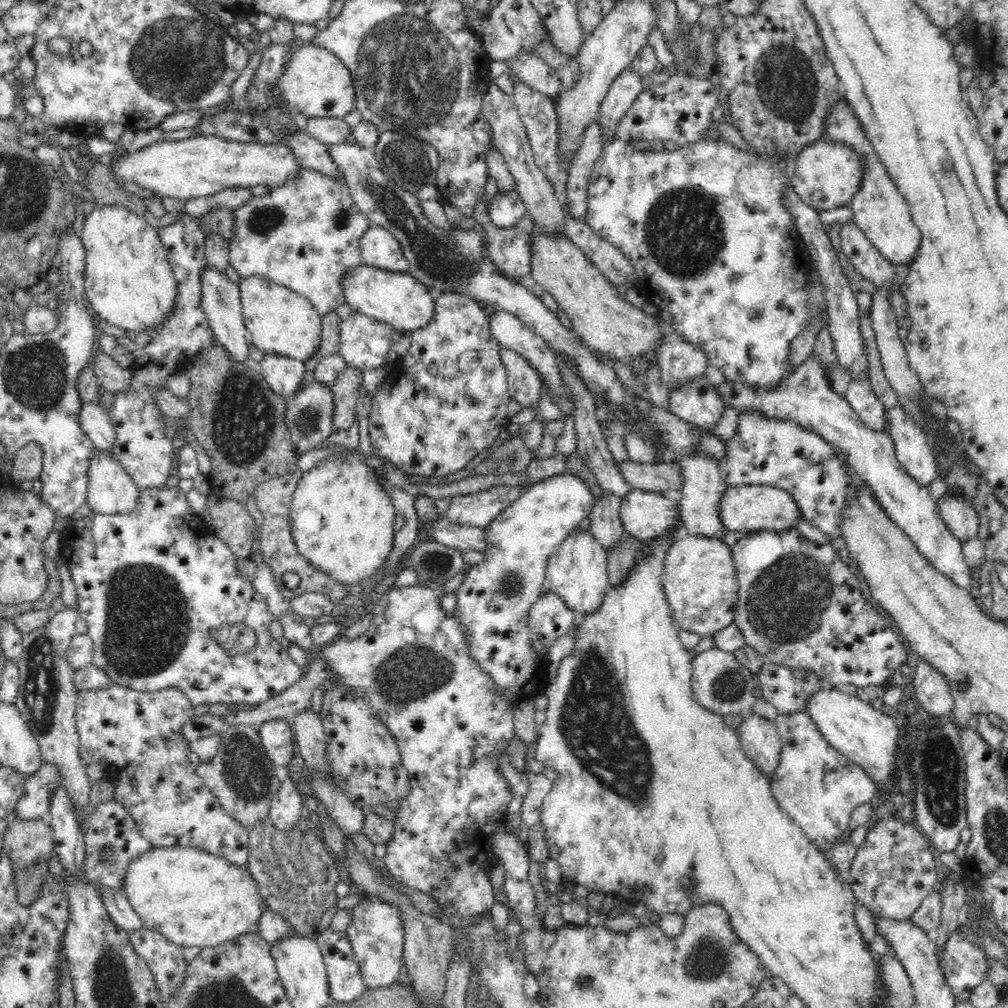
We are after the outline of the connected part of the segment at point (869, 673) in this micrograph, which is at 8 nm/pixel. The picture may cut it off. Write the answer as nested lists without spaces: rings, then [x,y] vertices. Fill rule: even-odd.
[[[768,529],[747,532],[747,535],[742,535],[742,538],[731,546],[731,551],[740,586],[737,611],[733,623],[738,625],[738,628],[743,632],[747,645],[763,656],[764,662],[783,664],[788,668],[813,672],[818,676],[822,676],[829,686],[841,688],[848,684],[854,684],[857,688],[864,688],[868,685],[879,685],[882,681],[886,682],[898,678],[900,666],[908,661],[906,648],[904,648],[902,641],[898,639],[896,632],[892,631],[892,628],[886,624],[886,620],[870,605],[870,600],[866,600],[866,596],[862,596],[862,580],[859,580],[850,566],[842,562],[840,555],[838,555],[831,543],[817,544],[814,541],[809,541],[799,534],[796,529],[789,531]]]

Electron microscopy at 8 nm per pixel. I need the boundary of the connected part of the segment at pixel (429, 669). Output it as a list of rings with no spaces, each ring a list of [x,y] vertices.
[[[406,586],[393,588],[381,592],[376,601],[367,608],[372,613],[372,624],[369,629],[355,639],[337,640],[320,652],[318,657],[326,661],[326,665],[332,671],[332,679],[329,683],[340,683],[348,691],[368,699],[378,715],[378,719],[389,729],[389,732],[397,740],[401,754],[401,761],[408,773],[410,792],[406,798],[402,798],[396,815],[392,838],[387,842],[386,855],[383,857],[387,872],[402,884],[411,889],[418,889],[430,896],[434,896],[444,914],[460,914],[462,916],[476,916],[483,912],[490,912],[494,904],[494,887],[491,885],[488,869],[492,861],[498,860],[493,853],[493,834],[498,825],[503,825],[503,817],[508,803],[513,798],[511,786],[505,776],[499,771],[499,758],[506,753],[511,740],[516,736],[514,727],[513,708],[517,704],[513,698],[505,698],[503,692],[499,692],[492,679],[484,674],[477,662],[469,655],[469,646],[463,631],[463,626],[456,617],[448,617],[439,603],[440,597],[430,587]]]

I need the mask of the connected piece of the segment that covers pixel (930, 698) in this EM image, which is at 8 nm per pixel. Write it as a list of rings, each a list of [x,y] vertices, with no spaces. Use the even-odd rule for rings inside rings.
[[[916,659],[912,670],[915,696],[922,708],[933,718],[949,719],[955,700],[946,677],[930,663]]]

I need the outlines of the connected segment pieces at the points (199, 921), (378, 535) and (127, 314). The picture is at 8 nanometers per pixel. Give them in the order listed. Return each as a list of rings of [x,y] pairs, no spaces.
[[[192,846],[152,847],[133,858],[123,876],[122,891],[146,929],[157,930],[167,941],[180,947],[220,946],[239,935],[255,932],[261,912],[268,909],[248,868],[234,866],[221,856]]]
[[[330,454],[326,460],[312,467],[312,470],[303,472],[291,502],[291,533],[298,553],[310,561],[311,565],[324,571],[330,579],[344,586],[363,585],[382,567],[393,549],[393,526],[395,516],[399,513],[395,511],[389,494],[379,484],[375,471],[374,463],[369,460],[362,462],[356,454]]]
[[[97,205],[83,222],[80,240],[86,249],[85,298],[96,319],[105,320],[127,332],[140,332],[162,326],[170,318],[178,296],[178,282],[159,233],[148,225],[144,217],[129,211],[125,206]]]

